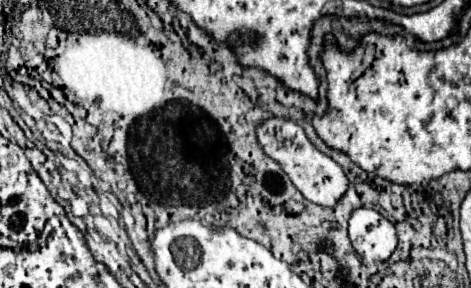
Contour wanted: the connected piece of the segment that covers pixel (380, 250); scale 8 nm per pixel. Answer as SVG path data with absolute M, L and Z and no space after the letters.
M354 210L348 228L352 246L364 262L388 260L397 246L394 226L374 210Z

